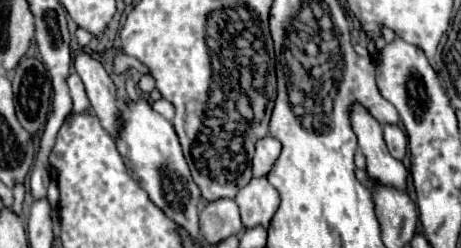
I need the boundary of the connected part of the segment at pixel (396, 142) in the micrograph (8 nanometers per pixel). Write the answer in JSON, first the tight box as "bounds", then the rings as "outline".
{"bounds":[383,125,407,159],"outline":[[[383,125],[383,137],[389,153],[395,159],[403,159],[407,153],[407,135],[399,125]]]}

